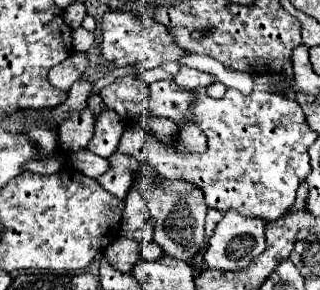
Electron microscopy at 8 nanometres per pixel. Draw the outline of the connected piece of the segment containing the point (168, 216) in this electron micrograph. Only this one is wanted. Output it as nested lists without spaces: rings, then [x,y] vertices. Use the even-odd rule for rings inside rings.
[[[160,181],[154,189],[150,189],[150,193],[146,193],[146,201],[150,217],[156,223],[154,241],[164,249],[168,257],[190,263],[192,257],[202,253],[206,243],[204,219],[208,205],[204,203],[200,189],[194,189],[194,185],[186,185],[184,181]]]

